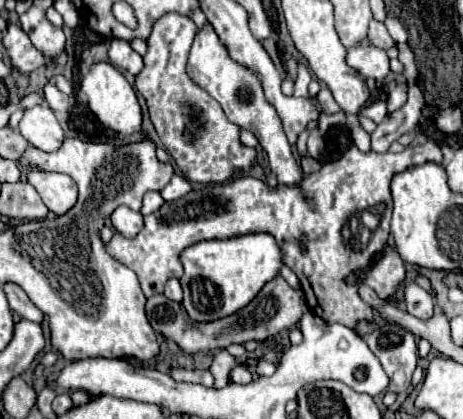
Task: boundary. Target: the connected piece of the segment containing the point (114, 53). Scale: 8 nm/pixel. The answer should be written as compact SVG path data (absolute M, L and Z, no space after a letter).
M110 39L110 49L108 49L108 57L110 57L110 63L118 69L124 69L132 75L138 75L144 67L142 63L142 57L130 47L128 41L122 41L122 39Z

